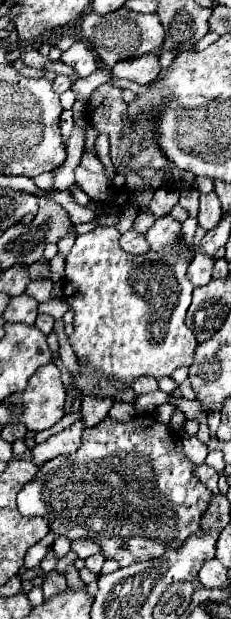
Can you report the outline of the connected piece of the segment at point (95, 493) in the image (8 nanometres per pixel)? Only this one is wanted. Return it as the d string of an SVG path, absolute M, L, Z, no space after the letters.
M137 414L133 420L129 422L117 422L117 420L111 420L111 418L105 418L103 422L99 422L97 426L93 428L87 428L83 432L83 438L81 438L81 448L71 454L69 458L61 456L61 458L55 458L53 462L47 462L45 466L41 466L41 472L37 472L37 478L33 482L29 482L29 486L25 486L19 496L17 496L17 506L19 506L19 512L23 516L41 516L49 522L49 528L61 536L65 534L69 540L77 540L77 538L93 538L93 542L97 542L101 546L101 552L105 554L105 558L113 558L119 562L119 566L131 566L131 564L137 564L137 562L145 562L145 560L153 560L153 558L159 558L163 556L167 550L177 550L185 544L185 540L191 536L191 534L197 534L201 530L199 526L199 520L201 516L205 514L209 502L211 502L211 490L207 490L205 484L199 482L199 478L195 476L195 464L183 454L183 444L181 444L181 436L177 432L173 432L167 424L161 424L155 414Z

